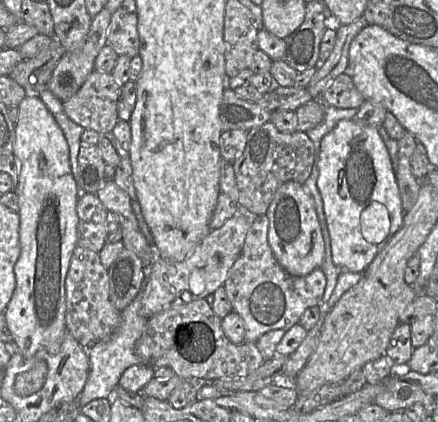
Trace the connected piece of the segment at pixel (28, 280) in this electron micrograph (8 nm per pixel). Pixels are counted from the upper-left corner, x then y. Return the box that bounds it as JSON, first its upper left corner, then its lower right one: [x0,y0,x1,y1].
[4,96,79,358]

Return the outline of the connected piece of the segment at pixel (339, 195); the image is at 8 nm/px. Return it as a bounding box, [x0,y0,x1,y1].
[317,119,404,273]

